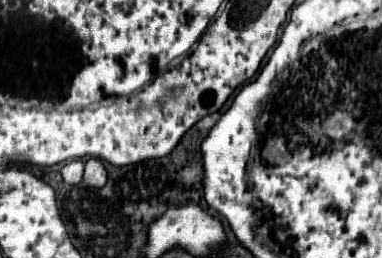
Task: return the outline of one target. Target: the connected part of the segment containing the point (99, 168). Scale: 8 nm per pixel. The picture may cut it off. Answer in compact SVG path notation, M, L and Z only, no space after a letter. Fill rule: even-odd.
M88 159L86 161L84 183L88 187L104 187L106 185L106 169L98 159Z

